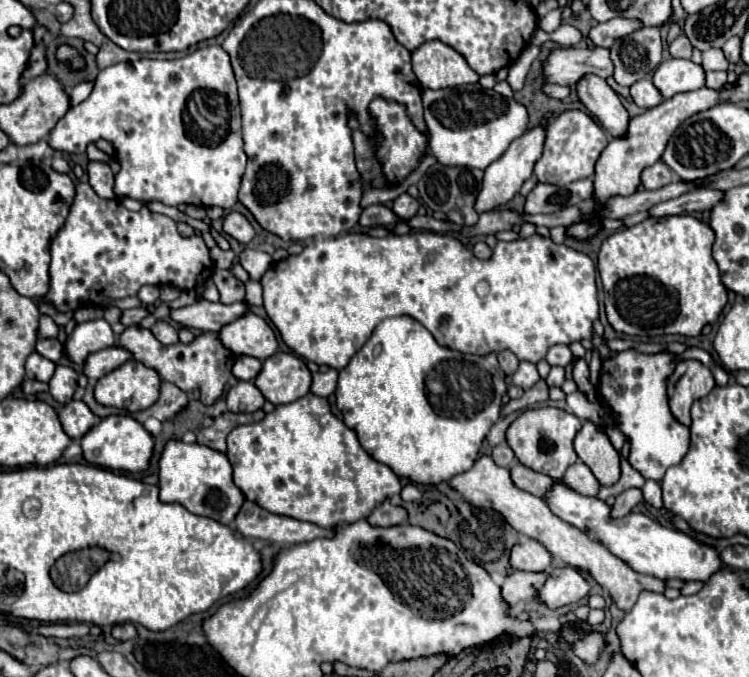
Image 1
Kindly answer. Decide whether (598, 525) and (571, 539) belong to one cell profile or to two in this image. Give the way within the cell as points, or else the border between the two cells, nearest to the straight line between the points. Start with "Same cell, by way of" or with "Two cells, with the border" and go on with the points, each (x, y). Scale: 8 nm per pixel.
Two cells, with the border (543, 497), (552, 514), (555, 514), (560, 520), (575, 526), (580, 532), (588, 535)

